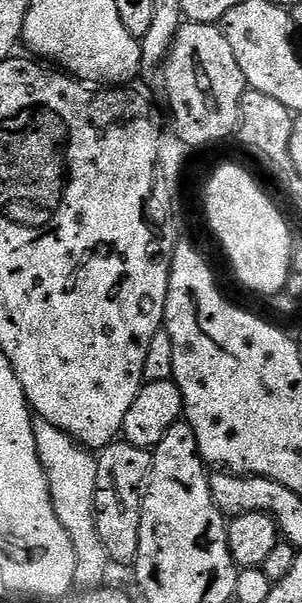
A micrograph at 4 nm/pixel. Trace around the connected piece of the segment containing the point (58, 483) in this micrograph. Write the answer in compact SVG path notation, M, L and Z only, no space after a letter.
M48 421L35 422L34 443L50 487L54 515L58 515L58 523L66 527L66 535L70 535L70 543L74 543L76 585L103 586L103 571L109 560L106 547L102 547L102 539L98 539L98 527L94 519L94 487L98 483L97 458L69 433L63 433Z

